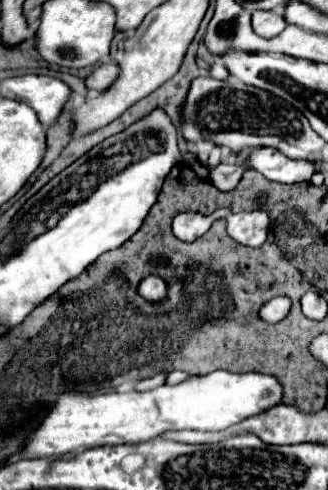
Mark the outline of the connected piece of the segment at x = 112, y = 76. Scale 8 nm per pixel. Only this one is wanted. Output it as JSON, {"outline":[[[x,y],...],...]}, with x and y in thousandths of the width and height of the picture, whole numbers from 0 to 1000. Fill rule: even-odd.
{"outline":[[[351,129],[308,133],[308,137],[296,137],[296,141],[277,149],[277,157],[259,161],[259,173],[265,173],[265,182],[284,182],[284,186],[296,186],[296,190],[320,190],[320,186],[357,165],[363,149],[369,149],[369,145],[363,145],[363,137],[357,137]]]}

